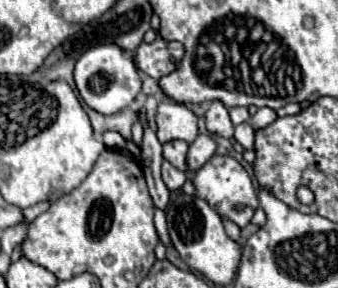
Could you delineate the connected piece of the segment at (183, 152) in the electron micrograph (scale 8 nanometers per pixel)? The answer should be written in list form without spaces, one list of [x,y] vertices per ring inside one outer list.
[[[175,141],[175,143],[165,143],[163,145],[163,157],[177,167],[179,171],[187,171],[187,149],[189,145],[183,141]]]

